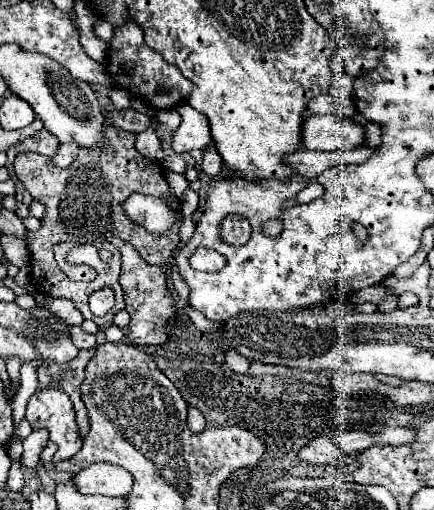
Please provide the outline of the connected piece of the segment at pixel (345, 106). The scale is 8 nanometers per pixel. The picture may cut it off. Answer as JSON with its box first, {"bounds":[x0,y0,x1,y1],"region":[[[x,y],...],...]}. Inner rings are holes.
{"bounds":[306,93,356,119],"region":[[[330,93],[314,97],[306,107],[314,115],[338,115],[338,117],[344,117],[344,119],[352,117],[356,113],[350,99],[340,99],[340,97],[334,97]]]}

